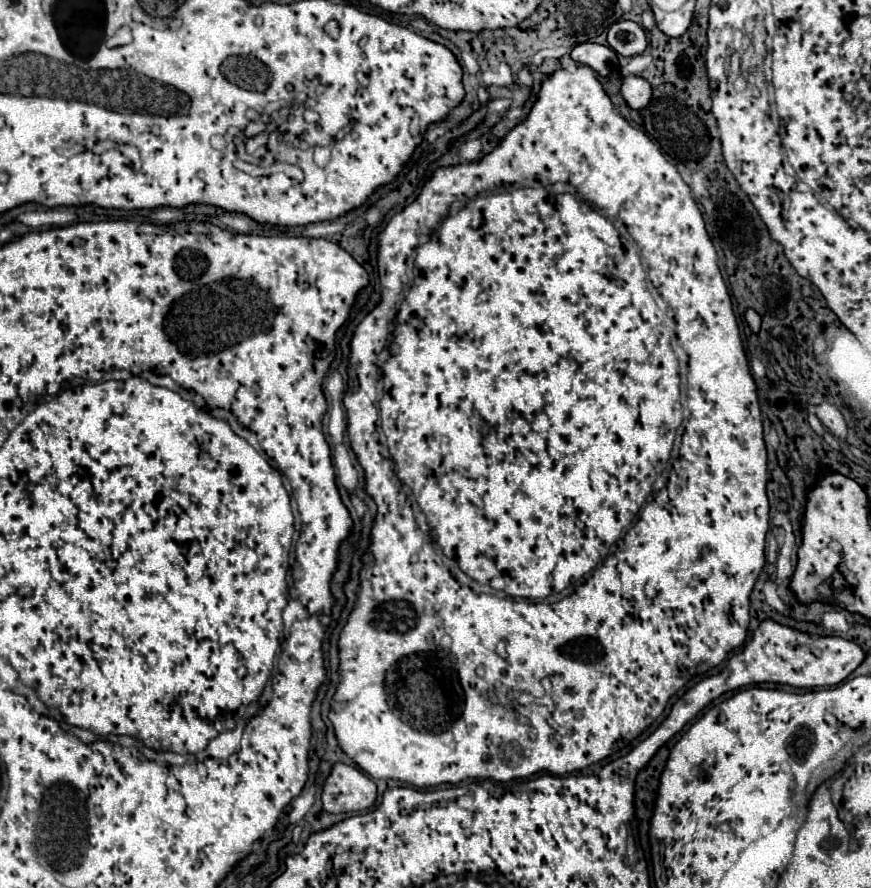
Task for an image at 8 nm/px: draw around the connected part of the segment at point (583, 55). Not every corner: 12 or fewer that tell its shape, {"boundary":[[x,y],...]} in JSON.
{"boundary":[[584,42],[570,56],[606,76],[616,52],[602,44]]}

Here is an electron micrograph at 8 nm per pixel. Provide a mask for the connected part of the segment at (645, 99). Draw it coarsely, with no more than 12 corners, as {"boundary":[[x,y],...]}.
{"boundary":[[626,76],[622,96],[630,108],[650,102],[650,84],[640,76]]}

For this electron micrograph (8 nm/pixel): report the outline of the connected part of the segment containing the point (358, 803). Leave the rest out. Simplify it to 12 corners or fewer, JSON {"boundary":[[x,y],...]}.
{"boundary":[[334,764],[322,786],[326,812],[362,812],[376,784]]}

